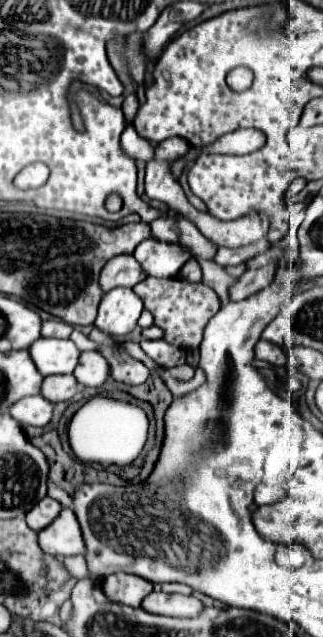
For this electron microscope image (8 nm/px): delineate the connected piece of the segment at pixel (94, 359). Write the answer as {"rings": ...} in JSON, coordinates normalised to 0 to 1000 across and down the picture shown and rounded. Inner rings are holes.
{"rings":[[[260,551],[229,592],[266,608],[316,608],[341,592],[341,570],[303,551]]]}

